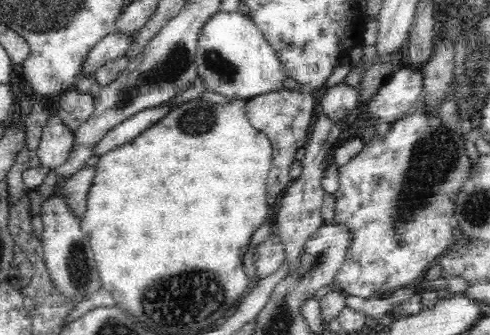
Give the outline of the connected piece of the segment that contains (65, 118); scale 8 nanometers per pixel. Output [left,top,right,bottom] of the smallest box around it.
[56,89,95,131]

